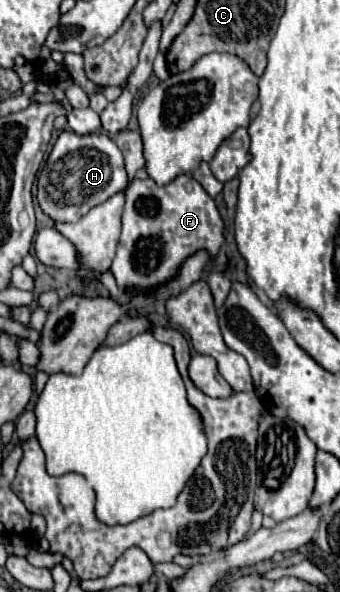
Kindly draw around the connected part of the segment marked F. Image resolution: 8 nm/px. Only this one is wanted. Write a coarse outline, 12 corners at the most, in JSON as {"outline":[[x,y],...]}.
{"outline":[[191,177],[125,189],[111,273],[151,293],[223,245],[215,201]]}

